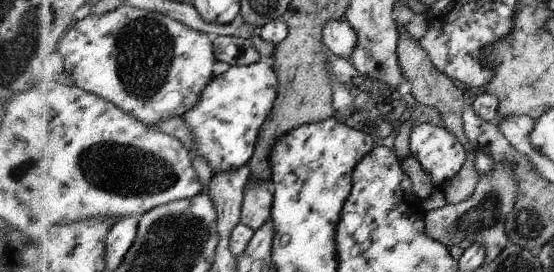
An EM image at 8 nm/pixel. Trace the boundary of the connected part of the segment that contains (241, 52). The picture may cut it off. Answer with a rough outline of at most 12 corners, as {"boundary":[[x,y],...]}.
{"boundary":[[214,37],[218,61],[251,66],[264,60],[251,38]]}

